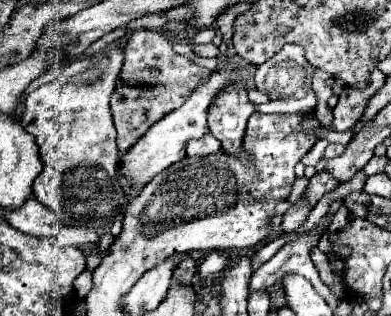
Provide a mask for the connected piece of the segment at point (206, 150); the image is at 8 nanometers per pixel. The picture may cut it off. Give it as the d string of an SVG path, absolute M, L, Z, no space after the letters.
M212 134L188 142L188 156L210 156L216 152L220 152L220 142Z

